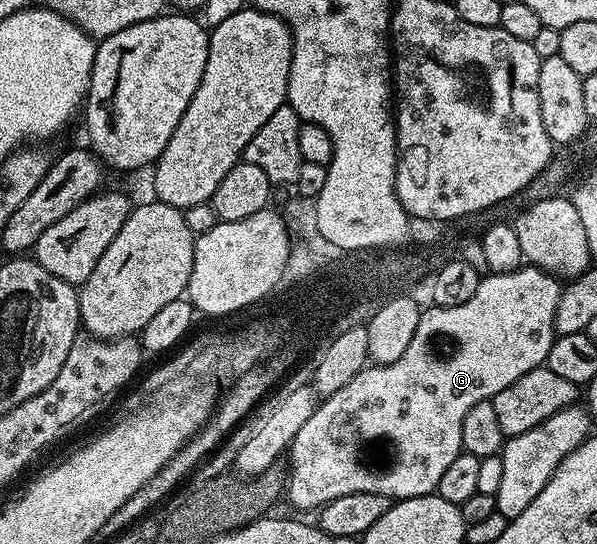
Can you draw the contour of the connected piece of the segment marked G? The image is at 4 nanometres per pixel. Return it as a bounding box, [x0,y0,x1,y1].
[286,264,562,510]

